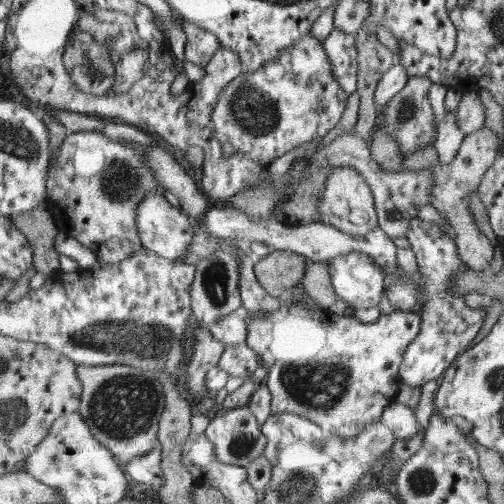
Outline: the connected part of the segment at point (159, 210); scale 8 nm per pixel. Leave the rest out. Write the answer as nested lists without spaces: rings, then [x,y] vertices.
[[[163,191],[151,192],[151,195],[140,203],[137,218],[140,236],[143,238],[144,248],[158,253],[158,256],[182,262],[190,244],[194,242],[194,225],[188,215],[181,208],[172,207],[162,193]]]

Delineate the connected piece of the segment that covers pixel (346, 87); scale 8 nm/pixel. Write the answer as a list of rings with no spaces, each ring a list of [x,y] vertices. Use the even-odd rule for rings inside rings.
[[[334,28],[323,40],[322,47],[332,65],[332,73],[336,82],[348,94],[357,90],[357,48],[356,37]]]

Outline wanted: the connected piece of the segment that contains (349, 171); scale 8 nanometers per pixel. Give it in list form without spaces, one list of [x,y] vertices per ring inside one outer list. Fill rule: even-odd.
[[[337,166],[328,173],[325,188],[318,201],[318,216],[322,224],[338,228],[348,236],[365,237],[370,231],[378,229],[378,214],[368,183],[353,166]]]

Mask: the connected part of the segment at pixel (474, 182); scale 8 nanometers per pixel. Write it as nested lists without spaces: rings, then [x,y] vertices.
[[[486,126],[467,134],[462,140],[459,151],[450,163],[436,163],[432,165],[432,186],[430,205],[440,214],[444,214],[446,223],[440,226],[452,240],[456,242],[456,252],[460,260],[466,264],[466,269],[473,272],[482,272],[489,268],[494,260],[494,248],[492,242],[484,235],[470,212],[470,200],[468,196],[478,190],[478,184],[482,182],[482,176],[497,160],[496,153],[502,145],[496,132]]]

